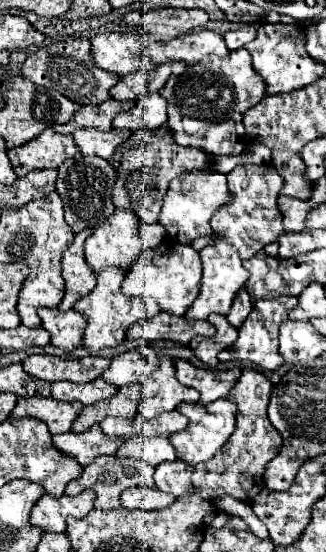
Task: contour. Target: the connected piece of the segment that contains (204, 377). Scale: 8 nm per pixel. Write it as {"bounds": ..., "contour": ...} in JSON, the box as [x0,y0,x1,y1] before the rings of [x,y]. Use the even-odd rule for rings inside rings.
{"bounds":[174,360,240,406],"contour":[[[174,360],[176,378],[180,384],[196,388],[200,392],[198,404],[206,406],[218,398],[226,398],[236,380],[240,378],[240,370],[208,370],[196,368],[186,360]]]}

